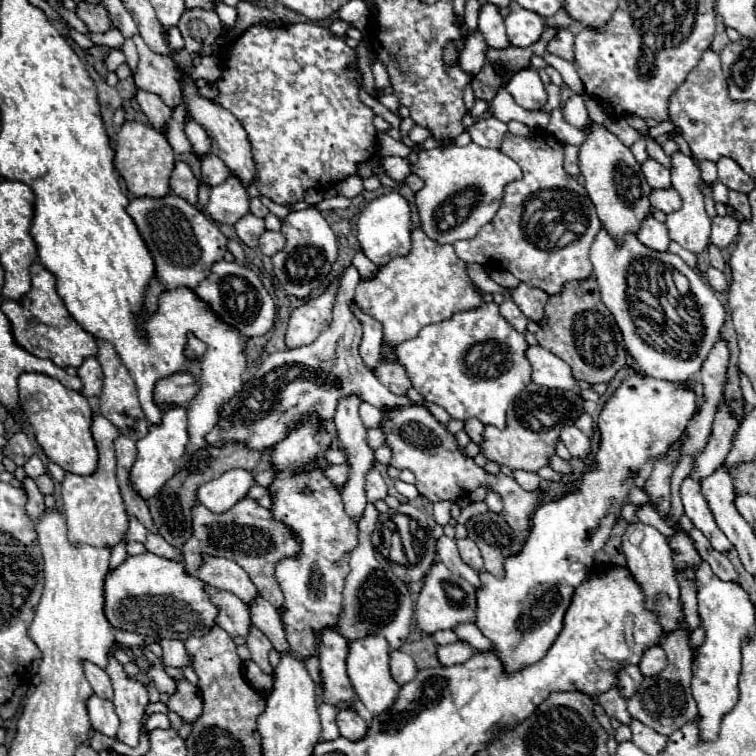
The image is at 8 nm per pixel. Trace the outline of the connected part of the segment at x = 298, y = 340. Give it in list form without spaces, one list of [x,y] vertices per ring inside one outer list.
[[[338,279],[326,289],[326,293],[322,293],[316,299],[310,299],[308,303],[292,311],[286,329],[288,349],[296,349],[312,343],[318,337],[318,333],[322,333],[322,329],[330,325],[336,291],[338,291]]]

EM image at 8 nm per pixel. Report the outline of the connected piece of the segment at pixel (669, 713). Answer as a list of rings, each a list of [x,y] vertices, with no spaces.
[[[678,631],[670,633],[662,641],[664,651],[668,653],[668,669],[664,669],[656,677],[646,677],[640,691],[628,701],[628,711],[634,719],[642,721],[644,725],[652,727],[654,731],[662,735],[672,735],[678,731],[684,721],[690,721],[698,717],[698,707],[690,691],[690,681],[692,681],[692,655],[688,647],[688,631]]]

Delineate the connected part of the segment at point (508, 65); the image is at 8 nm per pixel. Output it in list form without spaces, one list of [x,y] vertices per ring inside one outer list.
[[[510,45],[506,49],[488,49],[484,67],[478,75],[472,77],[472,89],[476,99],[492,101],[498,89],[502,89],[518,69],[530,69],[532,57],[534,51],[530,47],[522,49]]]

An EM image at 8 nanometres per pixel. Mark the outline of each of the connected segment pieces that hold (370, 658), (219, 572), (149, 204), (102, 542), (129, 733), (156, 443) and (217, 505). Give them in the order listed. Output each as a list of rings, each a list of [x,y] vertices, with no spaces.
[[[370,635],[366,639],[360,639],[360,641],[352,641],[350,643],[350,653],[348,653],[348,677],[356,689],[356,695],[358,699],[366,705],[366,709],[376,717],[378,713],[390,709],[390,705],[396,701],[398,697],[398,689],[400,685],[392,679],[390,675],[390,667],[388,667],[388,661],[390,661],[390,647],[386,643],[384,637],[376,637],[376,635]]]
[[[206,557],[204,565],[198,571],[198,577],[202,581],[210,583],[212,587],[220,589],[220,591],[230,591],[230,593],[238,595],[248,605],[254,603],[254,599],[258,595],[258,589],[250,581],[248,573],[242,567],[238,567],[234,561],[230,561],[230,559]]]
[[[166,195],[162,199],[152,197],[136,197],[128,205],[128,213],[138,225],[154,261],[156,261],[156,277],[150,281],[146,289],[144,309],[148,313],[156,311],[156,303],[162,291],[176,287],[196,289],[200,281],[210,273],[210,265],[220,261],[226,253],[228,239],[218,229],[216,221],[208,219],[200,209],[184,201],[176,195]]]
[[[94,413],[92,421],[92,435],[100,453],[98,469],[88,475],[66,475],[62,487],[64,499],[64,517],[68,525],[68,541],[72,545],[86,543],[92,547],[116,547],[120,541],[126,539],[128,531],[128,513],[124,509],[124,501],[120,495],[118,479],[116,479],[116,457],[114,457],[114,439],[120,435],[118,427],[106,421],[100,413]]]
[[[110,657],[108,661],[110,663],[106,667],[106,673],[110,675],[114,685],[114,707],[120,719],[116,739],[130,747],[136,747],[142,731],[144,709],[148,705],[148,693],[140,681],[134,681],[124,673],[122,665],[114,657]]]
[[[174,407],[170,411],[164,413],[162,417],[162,423],[160,425],[150,425],[150,433],[140,439],[136,443],[138,447],[138,459],[134,463],[134,467],[130,469],[130,487],[144,499],[148,501],[150,497],[158,495],[162,485],[174,477],[174,473],[178,473],[180,465],[182,465],[182,457],[186,453],[186,445],[188,445],[188,431],[186,431],[186,423],[188,423],[188,417],[186,417],[186,409],[184,407]]]
[[[232,469],[222,477],[204,483],[198,489],[198,501],[206,505],[214,513],[224,513],[240,499],[244,499],[250,487],[256,485],[252,471],[248,469]]]

